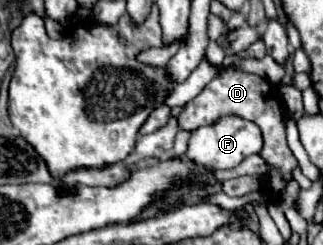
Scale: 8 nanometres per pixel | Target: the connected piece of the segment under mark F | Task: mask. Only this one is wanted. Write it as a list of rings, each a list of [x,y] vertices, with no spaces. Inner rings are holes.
[[[225,115],[215,123],[199,127],[191,133],[187,157],[191,157],[197,165],[207,165],[213,169],[231,169],[239,165],[245,157],[253,153],[261,153],[261,149],[263,149],[263,137],[261,137],[261,129],[255,123],[239,115]]]

